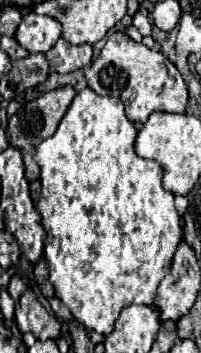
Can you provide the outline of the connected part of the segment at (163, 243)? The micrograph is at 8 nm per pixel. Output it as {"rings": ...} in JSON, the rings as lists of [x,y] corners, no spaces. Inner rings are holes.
{"rings":[[[85,88],[73,98],[57,132],[35,150],[43,184],[37,210],[47,232],[45,262],[49,280],[55,296],[71,310],[73,318],[87,330],[103,336],[113,330],[113,322],[125,306],[151,306],[155,302],[159,282],[167,276],[171,258],[183,238],[181,216],[173,206],[173,194],[161,186],[163,168],[135,154],[135,138],[137,128],[127,120],[121,100],[97,96],[91,88]]]}

